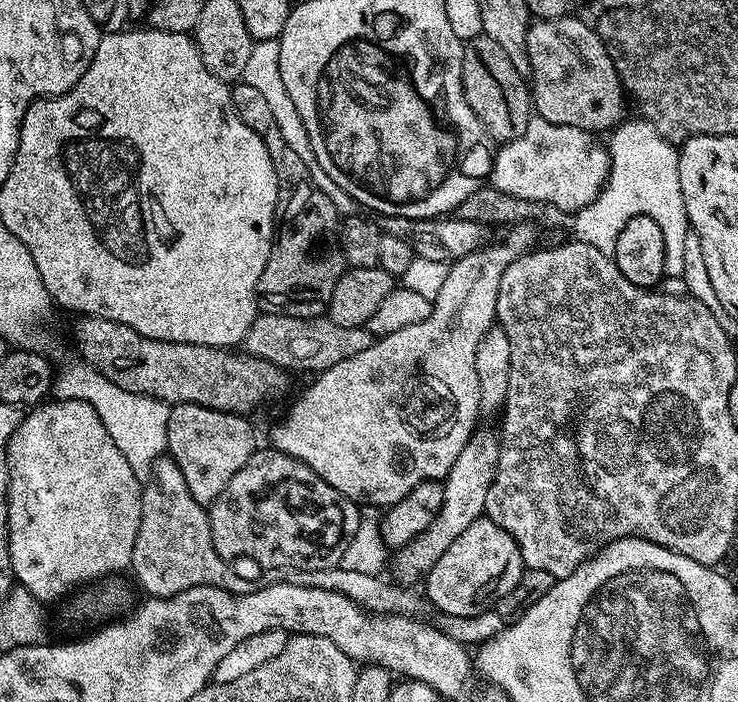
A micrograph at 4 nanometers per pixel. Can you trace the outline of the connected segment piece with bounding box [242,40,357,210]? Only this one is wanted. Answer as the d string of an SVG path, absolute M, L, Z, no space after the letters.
M258 40L253 43L242 80L243 83L254 86L254 90L259 90L264 95L270 111L274 113L274 122L278 122L278 130L282 130L282 138L286 138L290 150L294 150L294 154L298 154L298 158L302 158L302 166L306 166L308 180L314 187L322 194L326 194L326 198L330 198L330 202L334 202L334 206L338 210L355 209L356 200L350 198L350 194L346 194L342 190L342 186L338 186L338 182L334 182L334 178L330 178L330 174L326 174L326 170L322 170L322 166L318 166L318 158L314 158L314 150L310 146L306 126L302 126L302 118L299 116L293 100L290 99L290 94L286 94L286 85L282 82L279 40Z

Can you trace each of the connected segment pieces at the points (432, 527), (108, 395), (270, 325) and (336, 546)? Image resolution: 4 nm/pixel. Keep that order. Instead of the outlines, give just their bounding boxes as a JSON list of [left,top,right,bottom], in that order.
[[392,426,500,586],[51,362,169,482],[242,311,373,374],[208,446,362,572]]

